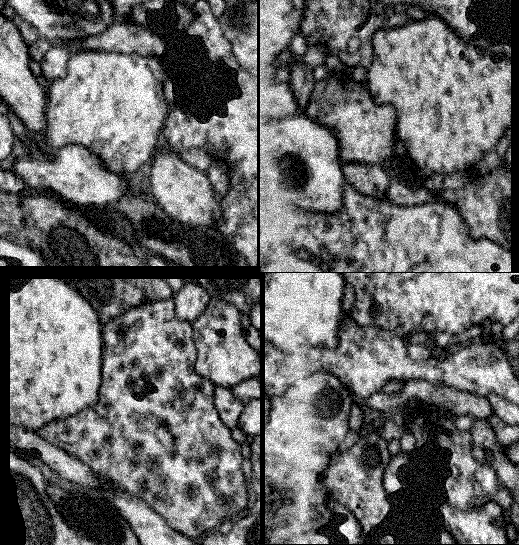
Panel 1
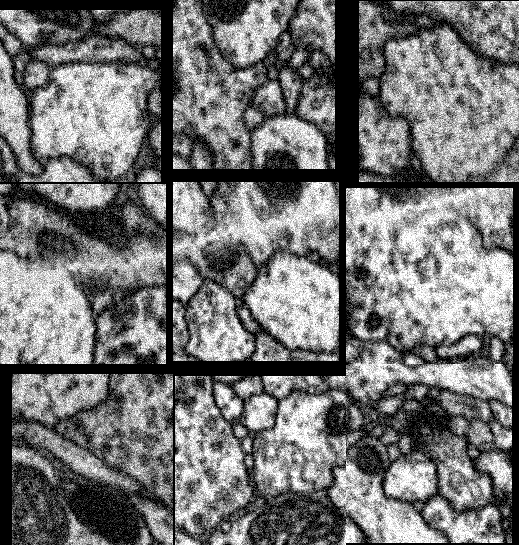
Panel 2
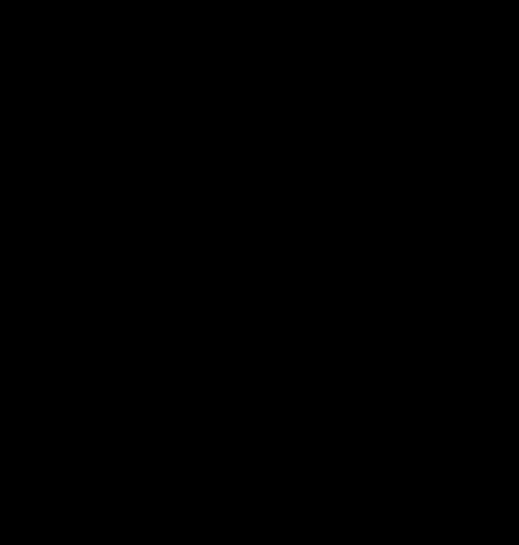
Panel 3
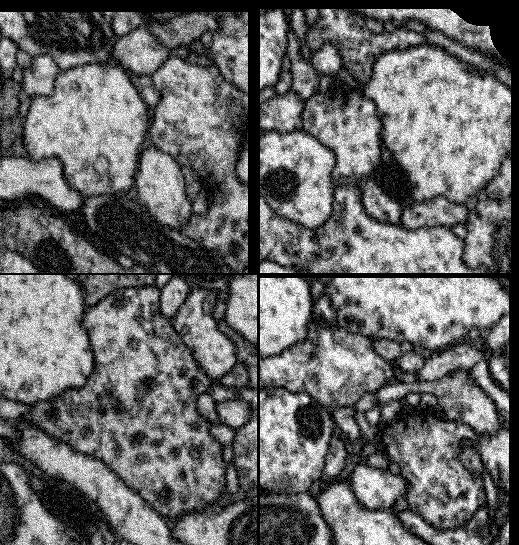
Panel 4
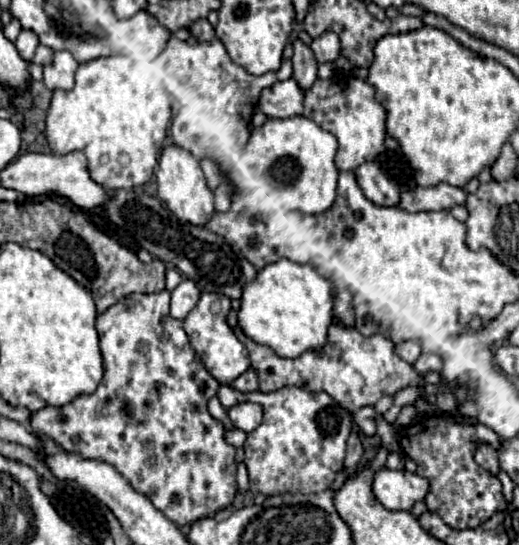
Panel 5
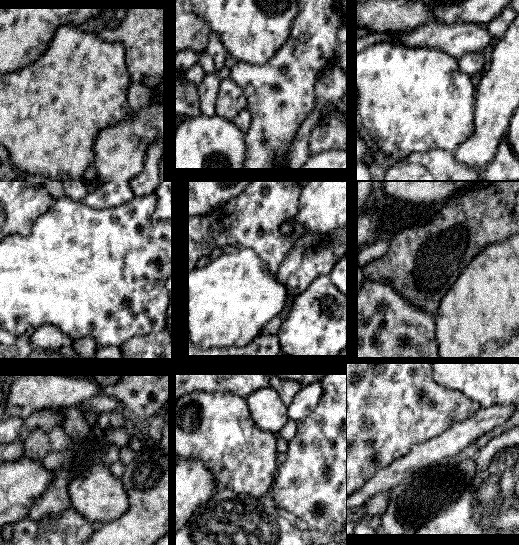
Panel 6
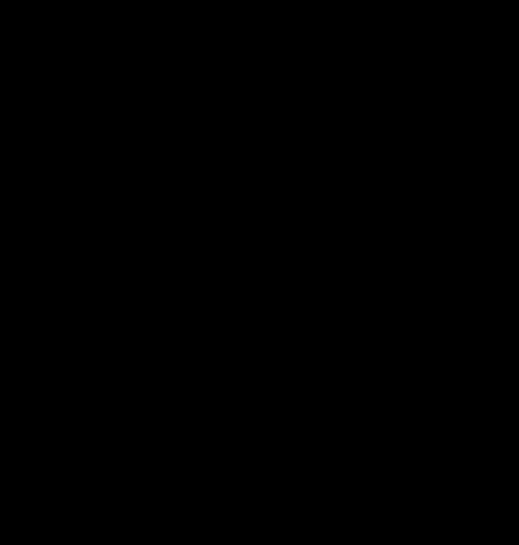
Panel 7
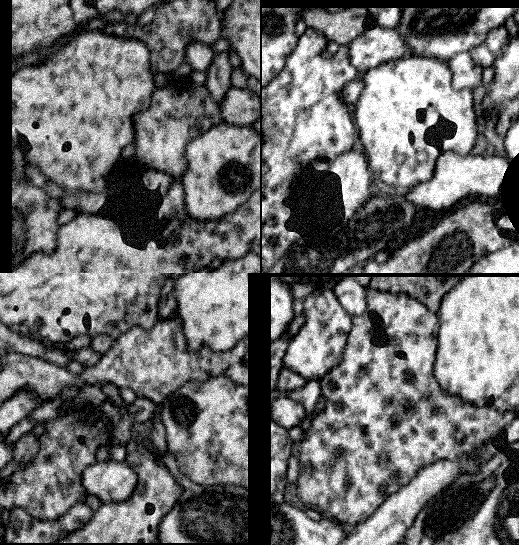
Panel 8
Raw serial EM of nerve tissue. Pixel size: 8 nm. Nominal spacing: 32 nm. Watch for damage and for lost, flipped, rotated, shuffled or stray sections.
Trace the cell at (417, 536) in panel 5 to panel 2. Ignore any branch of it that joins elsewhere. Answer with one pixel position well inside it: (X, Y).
(395, 531)

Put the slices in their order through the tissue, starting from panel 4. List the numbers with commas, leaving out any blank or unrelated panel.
4, 5, 8, 1, 2, 6

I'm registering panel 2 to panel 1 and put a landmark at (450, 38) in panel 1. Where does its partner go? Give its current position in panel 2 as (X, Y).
(461, 48)

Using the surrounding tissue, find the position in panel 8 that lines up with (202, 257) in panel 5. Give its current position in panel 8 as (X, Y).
(325, 257)

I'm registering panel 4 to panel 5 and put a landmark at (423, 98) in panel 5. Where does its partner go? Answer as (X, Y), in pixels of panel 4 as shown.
(422, 113)

